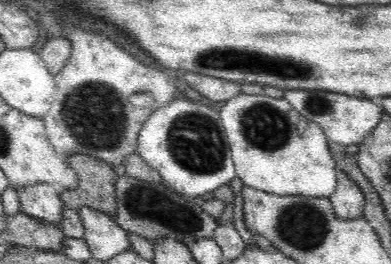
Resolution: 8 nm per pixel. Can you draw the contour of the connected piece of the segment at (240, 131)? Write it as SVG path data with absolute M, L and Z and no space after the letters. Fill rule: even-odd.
M240 93L219 112L229 139L235 173L243 184L280 196L331 198L337 185L337 164L322 127L300 115L283 97Z

